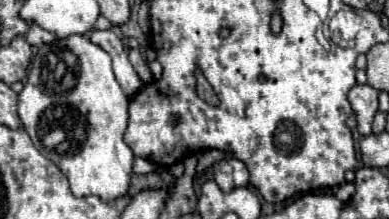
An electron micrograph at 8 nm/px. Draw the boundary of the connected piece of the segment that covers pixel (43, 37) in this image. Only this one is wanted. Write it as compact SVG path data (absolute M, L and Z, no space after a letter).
M33 25L33 27L27 31L25 39L27 39L27 43L29 43L29 45L43 45L43 43L51 43L51 41L53 41L53 39L57 39L57 37L55 37L53 33L49 33L49 31L41 29L39 25Z

